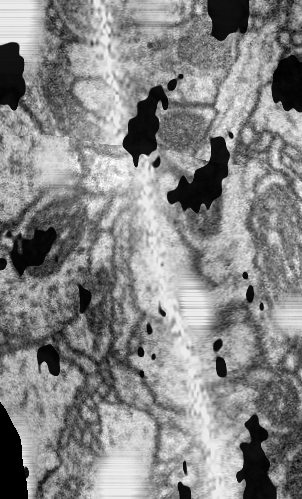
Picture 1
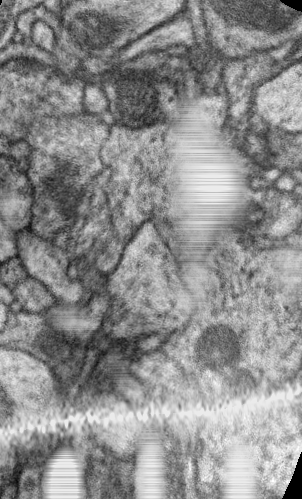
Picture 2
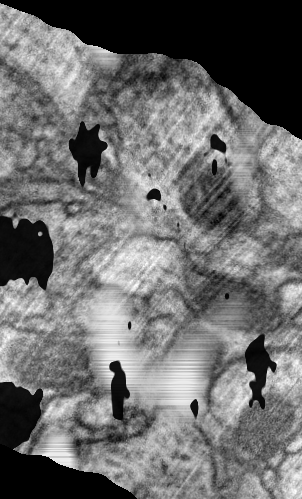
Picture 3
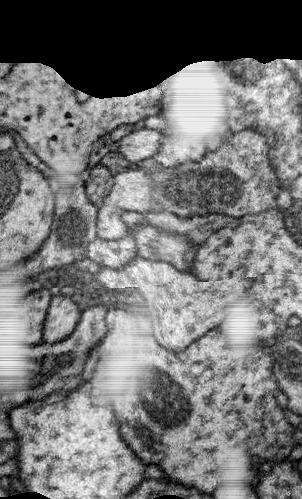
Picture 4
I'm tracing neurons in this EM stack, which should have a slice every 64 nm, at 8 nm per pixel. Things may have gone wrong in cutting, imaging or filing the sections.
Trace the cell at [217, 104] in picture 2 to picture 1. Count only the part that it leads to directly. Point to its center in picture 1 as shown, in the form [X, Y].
[172, 443]

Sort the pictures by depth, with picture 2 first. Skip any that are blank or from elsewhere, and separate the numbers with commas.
2, 4, 3, 1

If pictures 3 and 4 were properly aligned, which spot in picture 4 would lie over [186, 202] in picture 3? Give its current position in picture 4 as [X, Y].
[186, 394]

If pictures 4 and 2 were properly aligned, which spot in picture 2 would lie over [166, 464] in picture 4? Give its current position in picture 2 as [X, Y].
[273, 374]

